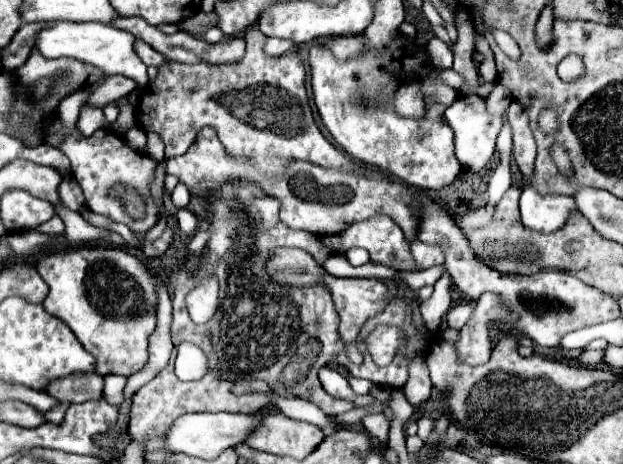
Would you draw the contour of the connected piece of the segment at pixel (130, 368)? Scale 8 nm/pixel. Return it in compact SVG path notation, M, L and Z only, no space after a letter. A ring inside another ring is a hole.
M76 248L38 260L38 272L48 284L50 292L42 306L48 314L64 320L82 346L96 356L96 372L102 376L118 374L130 378L148 364L148 336L156 328L156 306L158 306L158 288L150 272L138 262L138 258L118 250L118 248Z

